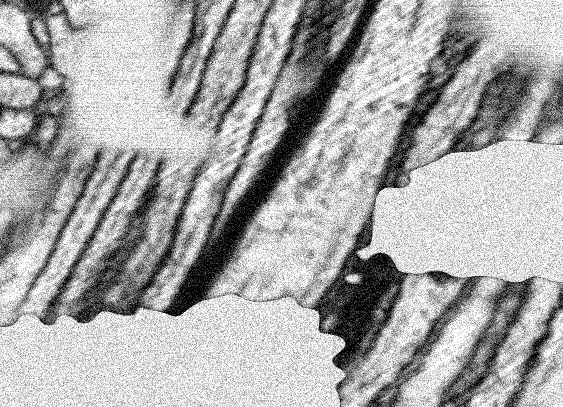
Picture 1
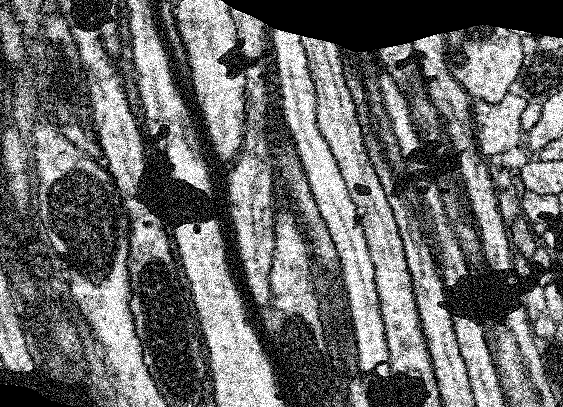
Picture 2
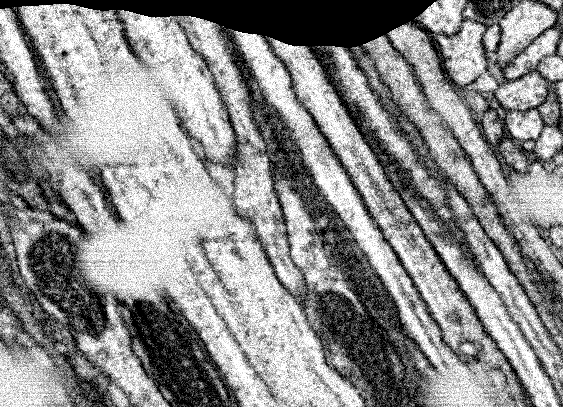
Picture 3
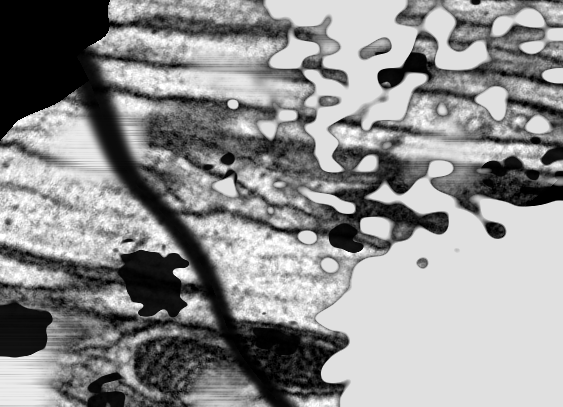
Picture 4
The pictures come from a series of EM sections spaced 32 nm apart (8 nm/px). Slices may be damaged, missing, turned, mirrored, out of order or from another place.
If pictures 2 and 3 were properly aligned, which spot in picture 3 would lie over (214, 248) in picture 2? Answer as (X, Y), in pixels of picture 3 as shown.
(194, 275)

